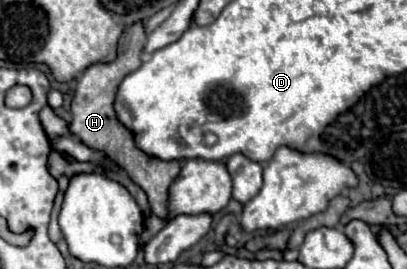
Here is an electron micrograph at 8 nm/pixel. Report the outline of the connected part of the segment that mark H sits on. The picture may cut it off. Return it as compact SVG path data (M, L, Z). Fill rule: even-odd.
M143 21L133 23L131 27L127 27L121 37L119 37L119 55L113 63L109 65L91 65L85 69L85 73L81 75L79 83L77 83L77 91L71 103L71 115L73 121L69 125L71 133L75 133L85 145L105 151L109 155L109 159L119 165L121 169L125 169L129 173L129 177L147 193L149 197L149 205L151 205L151 213L157 215L159 219L167 217L167 199L169 199L169 187L175 181L175 177L181 171L181 161L171 159L171 161L163 161L157 157L147 155L145 151L141 151L135 143L133 131L127 129L115 115L115 95L117 95L117 87L119 83L131 73L135 71L135 67L139 67L141 63L141 53L147 41L147 33L145 33L145 25Z

